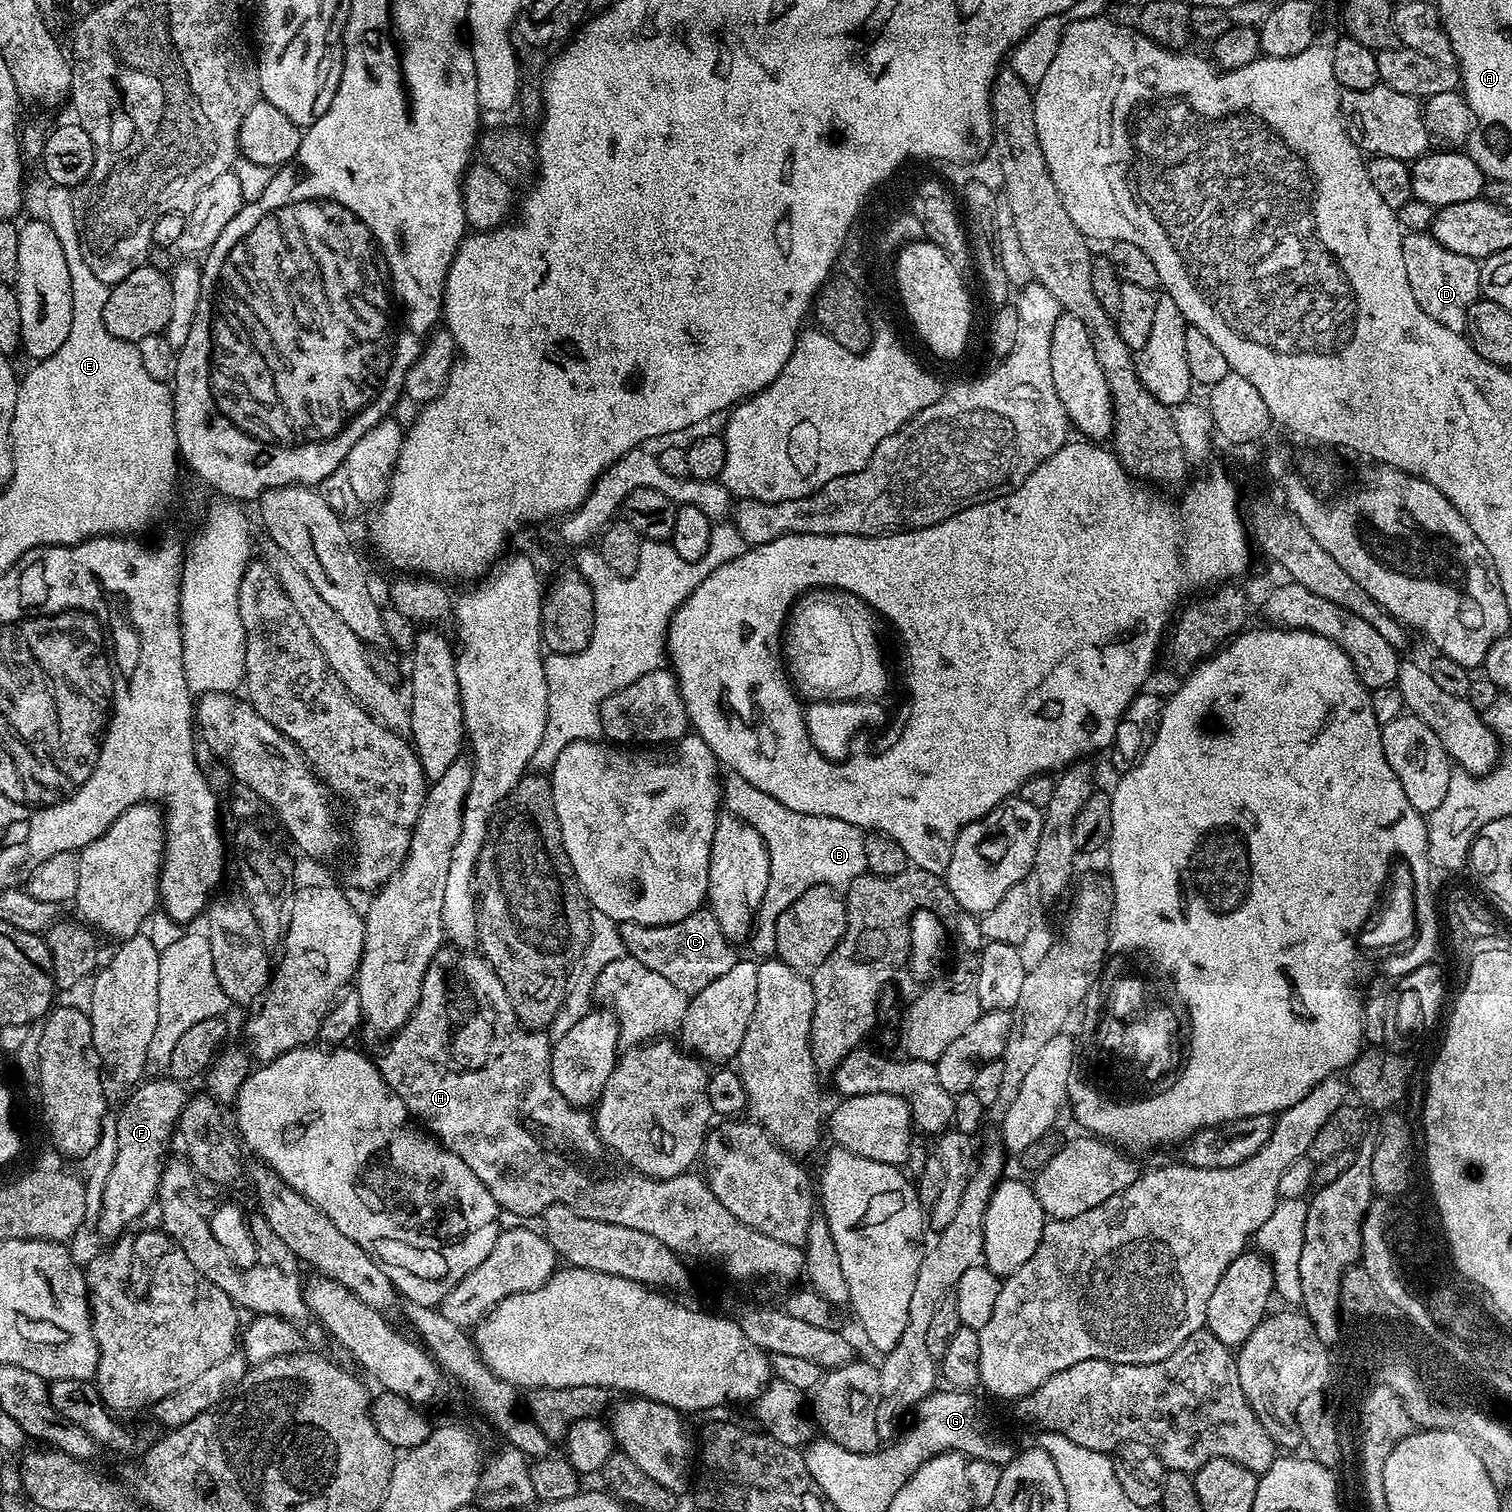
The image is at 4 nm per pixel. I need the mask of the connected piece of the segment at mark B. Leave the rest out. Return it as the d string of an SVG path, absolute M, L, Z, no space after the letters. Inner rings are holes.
M728 774L722 780L722 804L727 811L733 812L739 820L745 820L764 839L767 846L769 860L774 860L774 876L786 864L786 852L790 848L790 856L806 856L800 852L812 852L812 874L804 884L794 886L778 886L778 878L768 878L766 894L756 912L756 923L750 937L752 944L751 955L756 958L772 958L776 956L776 923L786 910L786 906L793 904L806 890L817 881L827 881L837 890L847 889L854 878L865 875L866 872L866 846L865 833L850 822L842 822L838 818L829 816L815 816L814 814L798 814L798 810L790 810L790 806L782 806L778 798L770 798L770 794L762 794L758 786L750 786L746 778L735 774Z

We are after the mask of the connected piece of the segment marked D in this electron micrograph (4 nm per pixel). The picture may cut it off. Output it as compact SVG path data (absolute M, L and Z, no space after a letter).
M1408 232L1402 239L1402 258L1406 262L1406 279L1414 290L1414 302L1434 318L1455 332L1464 332L1468 326L1468 311L1475 300L1481 299L1480 264L1446 250L1428 232Z

